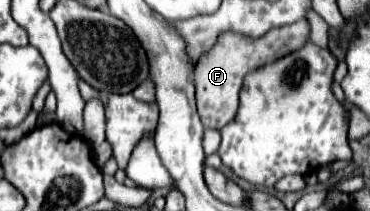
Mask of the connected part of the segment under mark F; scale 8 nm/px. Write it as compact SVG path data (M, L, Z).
M301 19L293 25L277 27L259 39L245 39L245 37L233 35L233 33L221 35L217 45L209 53L203 55L203 59L199 61L199 65L195 69L197 107L199 107L201 123L211 129L221 129L227 123L231 123L237 115L239 91L241 91L245 75L301 49L309 41L309 33L311 33L309 23L305 19Z

